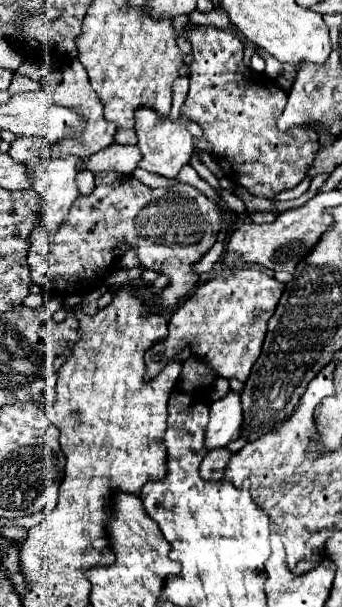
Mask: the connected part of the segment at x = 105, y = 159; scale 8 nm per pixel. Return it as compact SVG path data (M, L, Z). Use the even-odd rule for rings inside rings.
M113 143L111 146L87 158L87 168L91 172L111 172L131 174L141 160L141 152L137 145Z

